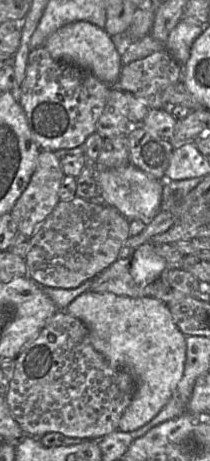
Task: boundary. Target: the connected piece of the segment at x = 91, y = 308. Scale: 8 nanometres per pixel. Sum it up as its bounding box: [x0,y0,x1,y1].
[65,290,187,432]

